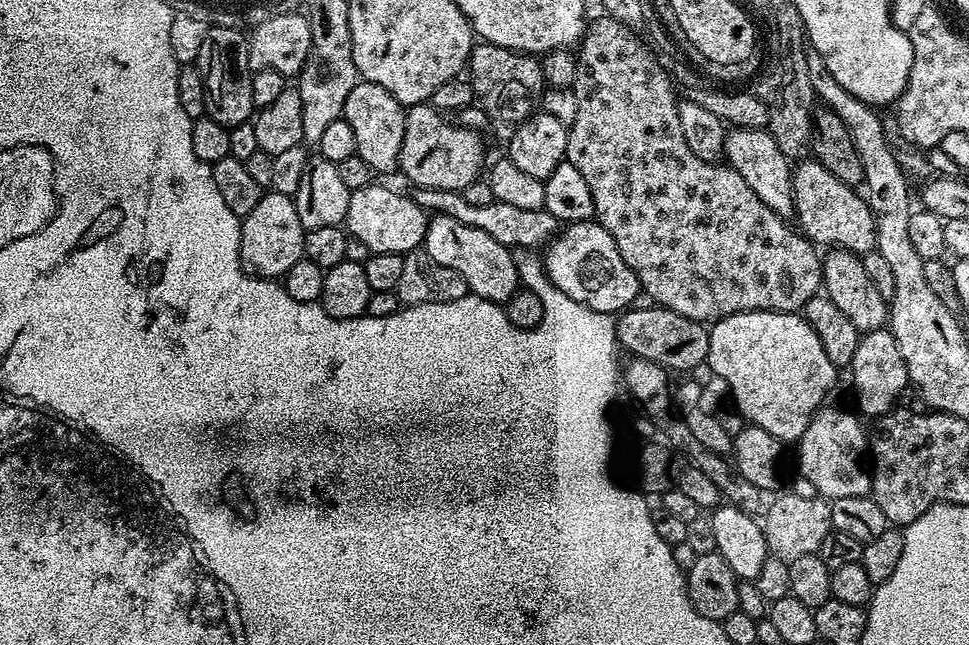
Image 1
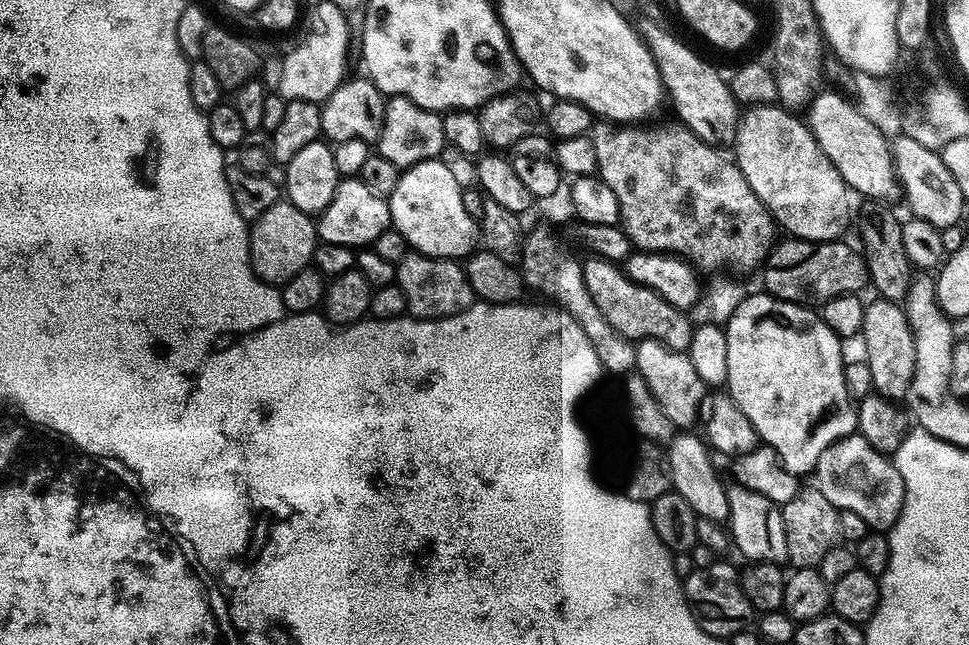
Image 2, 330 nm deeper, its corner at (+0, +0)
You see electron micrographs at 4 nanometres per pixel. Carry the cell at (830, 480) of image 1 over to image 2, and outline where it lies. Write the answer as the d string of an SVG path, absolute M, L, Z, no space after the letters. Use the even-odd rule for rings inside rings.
M853 434L822 450L816 463L814 486L837 510L851 510L872 530L891 530L904 501L902 474L885 453L874 450L866 438Z

